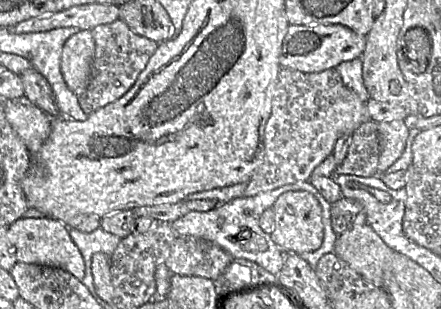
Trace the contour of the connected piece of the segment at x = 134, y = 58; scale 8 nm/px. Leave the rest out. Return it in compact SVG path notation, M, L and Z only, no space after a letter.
M121 19L99 25L91 32L95 52L90 80L84 93L78 96L80 107L88 115L122 97L134 85L159 45L154 40L136 34Z

